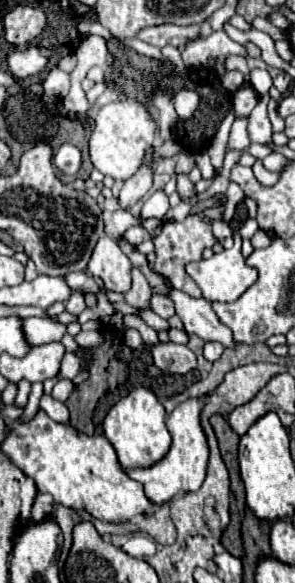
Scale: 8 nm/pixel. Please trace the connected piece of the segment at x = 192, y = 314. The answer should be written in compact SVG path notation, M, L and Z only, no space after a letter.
M172 290L170 298L176 304L176 314L184 322L188 334L200 336L204 342L220 342L224 348L234 348L234 336L212 310L212 304L204 298L190 298L180 290Z

